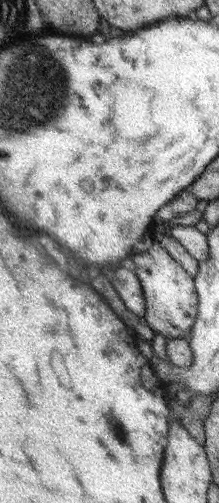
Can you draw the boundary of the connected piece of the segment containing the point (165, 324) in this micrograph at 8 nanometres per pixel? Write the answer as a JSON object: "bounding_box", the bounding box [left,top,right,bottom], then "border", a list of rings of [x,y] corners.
{"bounding_box":[131,240,200,340],"border":[[[157,240],[146,241],[131,258],[135,263],[134,273],[138,276],[143,289],[146,301],[145,320],[150,329],[164,335],[168,340],[187,339],[189,331],[197,321],[200,305],[200,296],[193,276]]]}

